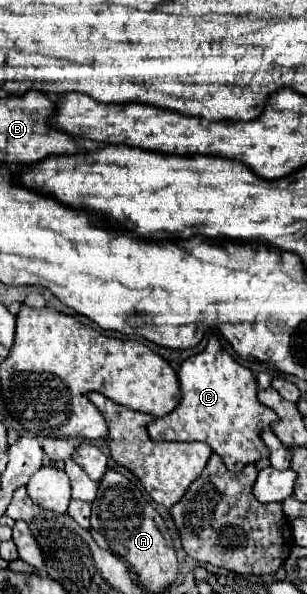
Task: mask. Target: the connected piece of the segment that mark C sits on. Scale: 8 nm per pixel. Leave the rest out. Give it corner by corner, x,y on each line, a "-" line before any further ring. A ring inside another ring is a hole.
212,334
200,354
180,364
178,382
182,398
170,414
154,418
148,424
152,440
206,442
214,454
222,456
224,464
232,472
240,472
242,466
268,458
268,448
260,440
260,430
270,426
276,420
276,414
258,402
258,384
254,374
222,348
218,336

